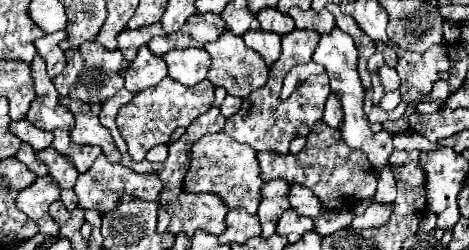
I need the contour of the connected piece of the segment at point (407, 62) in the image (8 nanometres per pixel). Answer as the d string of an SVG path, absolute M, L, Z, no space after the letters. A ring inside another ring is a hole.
M394 44L392 48L395 48L398 55L396 72L401 80L401 99L408 104L424 100L430 94L434 82L438 82L438 72L450 70L444 46L432 46L424 54L406 52Z

